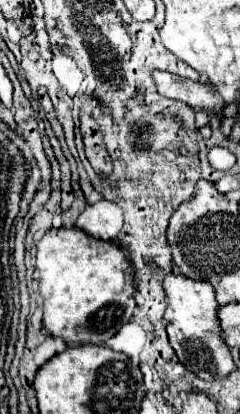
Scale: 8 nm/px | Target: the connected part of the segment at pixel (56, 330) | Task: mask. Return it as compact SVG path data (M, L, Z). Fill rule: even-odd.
M78 228L48 230L36 244L36 270L40 274L40 296L44 300L42 324L50 336L62 338L66 344L104 344L112 338L134 312L134 280L130 276L126 256L114 242L102 242L86 236Z

